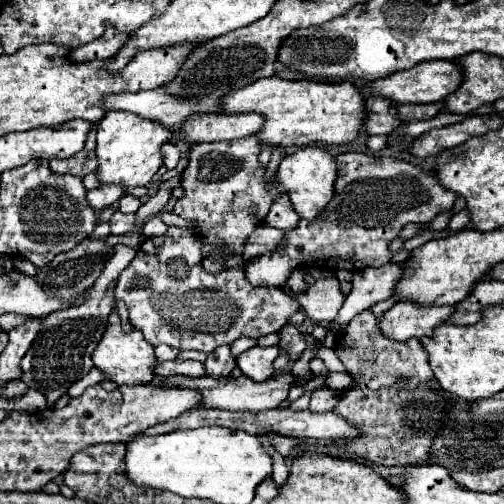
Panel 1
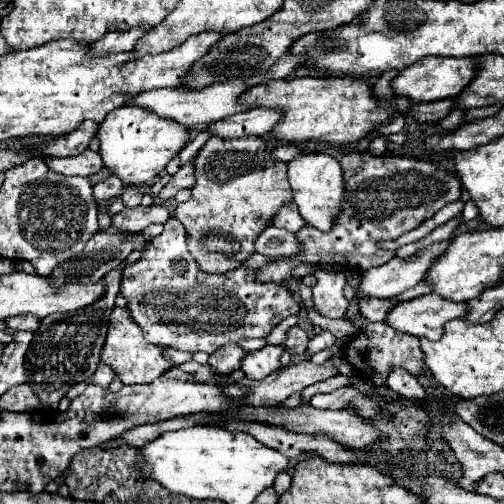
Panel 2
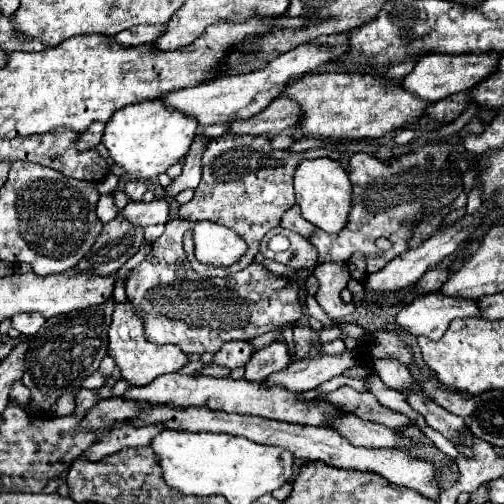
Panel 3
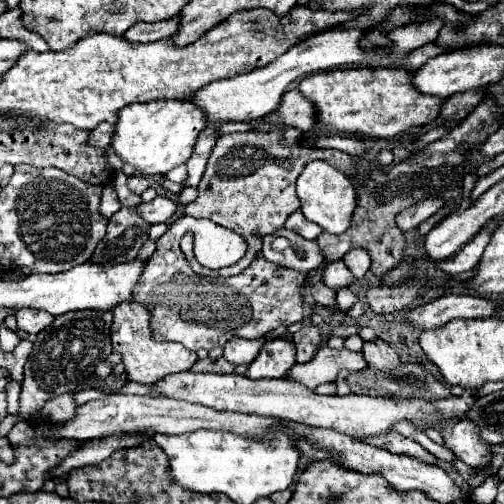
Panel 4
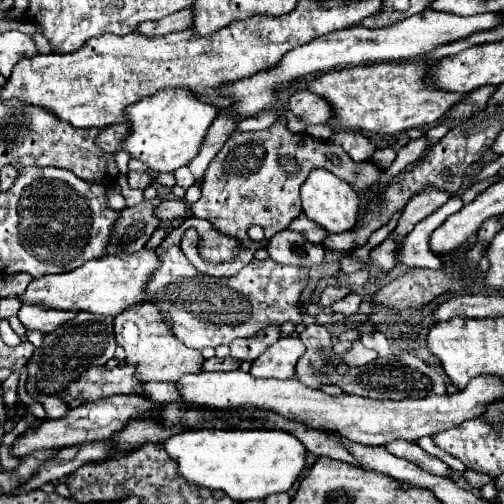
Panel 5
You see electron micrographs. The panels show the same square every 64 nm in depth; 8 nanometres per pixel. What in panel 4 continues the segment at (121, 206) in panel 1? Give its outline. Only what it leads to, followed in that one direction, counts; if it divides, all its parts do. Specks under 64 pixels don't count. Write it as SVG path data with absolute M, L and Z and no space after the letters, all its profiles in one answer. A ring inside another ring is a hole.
M132 176L132 178L128 178L128 188L134 192L134 194L142 194L146 188L150 186L150 182L148 182L148 178L144 178L144 176Z

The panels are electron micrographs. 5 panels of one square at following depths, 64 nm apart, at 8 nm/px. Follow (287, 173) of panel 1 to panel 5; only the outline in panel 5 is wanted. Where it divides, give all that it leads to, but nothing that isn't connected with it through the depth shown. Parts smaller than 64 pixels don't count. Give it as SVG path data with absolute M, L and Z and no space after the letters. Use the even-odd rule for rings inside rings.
M314 168L300 188L302 212L316 224L320 224L328 234L340 234L350 230L360 216L360 198L356 190L346 182L328 172L326 168Z

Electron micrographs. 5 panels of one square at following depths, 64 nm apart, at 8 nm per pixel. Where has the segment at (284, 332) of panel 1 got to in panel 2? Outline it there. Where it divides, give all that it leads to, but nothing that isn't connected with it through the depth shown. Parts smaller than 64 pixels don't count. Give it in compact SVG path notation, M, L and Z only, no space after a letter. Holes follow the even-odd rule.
M292 326L292 328L288 330L288 342L286 342L284 346L286 346L286 350L290 350L290 352L294 352L296 346L298 346L298 348L300 348L300 354L302 354L302 352L306 352L306 342L308 342L308 334L306 334L302 328Z

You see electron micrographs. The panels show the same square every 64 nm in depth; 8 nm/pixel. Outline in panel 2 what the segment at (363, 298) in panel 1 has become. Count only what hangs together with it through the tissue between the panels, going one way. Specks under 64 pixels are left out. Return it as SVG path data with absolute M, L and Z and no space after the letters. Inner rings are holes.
M448 240L438 242L432 248L424 248L410 256L408 260L392 258L388 264L370 268L360 274L360 286L356 290L356 296L350 300L350 306L344 314L346 320L356 316L360 312L360 298L392 298L412 288L416 282L420 282L420 276L424 276L424 268L428 268L428 260L432 260L432 252L440 248L440 244L448 244Z

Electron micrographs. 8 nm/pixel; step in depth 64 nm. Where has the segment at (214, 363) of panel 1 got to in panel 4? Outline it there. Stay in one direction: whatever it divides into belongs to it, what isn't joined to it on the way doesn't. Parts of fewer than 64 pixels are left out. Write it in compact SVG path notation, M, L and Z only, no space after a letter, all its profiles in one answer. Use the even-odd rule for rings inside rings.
M230 340L226 346L224 346L224 358L234 364L234 366L240 366L240 364L250 364L256 354L260 352L262 348L262 340Z

